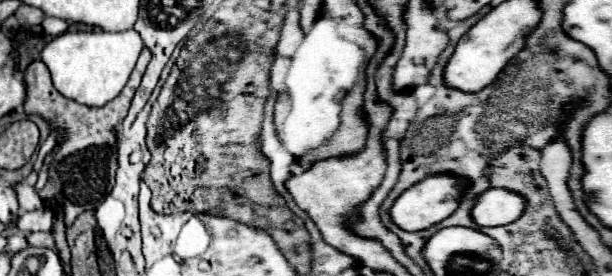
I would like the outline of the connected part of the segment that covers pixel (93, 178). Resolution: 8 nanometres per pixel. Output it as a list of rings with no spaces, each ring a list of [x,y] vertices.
[[[144,46],[140,62],[136,64],[128,84],[124,86],[124,90],[110,102],[106,102],[100,108],[94,106],[86,106],[86,104],[78,104],[76,100],[64,98],[52,84],[50,80],[50,70],[46,68],[46,64],[38,58],[34,62],[28,64],[28,68],[22,74],[22,80],[28,88],[28,100],[24,110],[28,114],[40,114],[44,120],[50,122],[50,126],[58,126],[60,134],[58,140],[62,138],[62,132],[66,130],[66,140],[62,142],[60,150],[54,154],[54,160],[50,164],[48,170],[48,184],[40,190],[40,196],[44,200],[50,202],[50,206],[54,206],[54,200],[58,198],[64,204],[64,214],[66,214],[66,226],[74,224],[76,216],[84,210],[96,208],[104,196],[110,194],[110,190],[114,188],[114,178],[116,178],[116,170],[118,170],[118,140],[114,134],[114,128],[126,118],[130,102],[140,86],[140,80],[146,72],[146,66],[150,62],[150,48]]]

